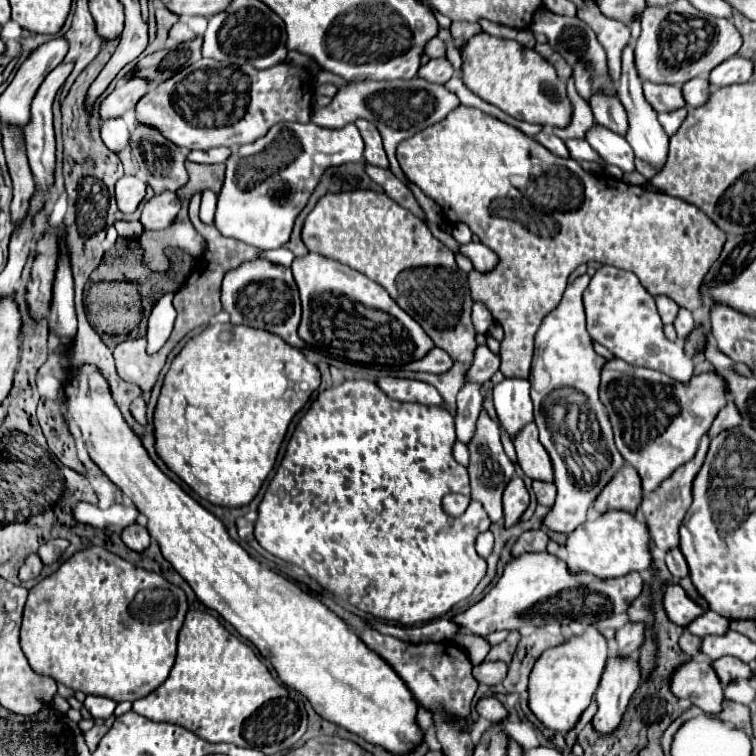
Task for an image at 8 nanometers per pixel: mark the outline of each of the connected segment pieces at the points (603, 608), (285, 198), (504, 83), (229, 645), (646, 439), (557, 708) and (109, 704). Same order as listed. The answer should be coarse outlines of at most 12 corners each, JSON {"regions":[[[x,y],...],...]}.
{"regions":[[[548,551],[504,565],[454,621],[478,635],[626,613],[642,577],[572,575]],[[276,123],[226,159],[214,225],[288,243],[328,167],[360,161],[356,125]],[[484,33],[464,85],[516,119],[570,125],[566,83],[534,49]],[[188,611],[168,679],[132,709],[210,743],[292,749],[304,731],[240,731],[288,699],[254,649]],[[616,357],[600,401],[654,491],[694,457],[724,379],[682,385]],[[594,627],[544,651],[528,683],[530,711],[570,733],[608,655]],[[86,695],[84,707],[94,719],[108,719],[116,701]]]}

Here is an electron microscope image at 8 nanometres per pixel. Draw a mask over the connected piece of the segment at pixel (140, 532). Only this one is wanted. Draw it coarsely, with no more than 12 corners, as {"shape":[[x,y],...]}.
{"shape":[[134,523],[122,531],[128,549],[142,553],[150,545],[146,527]]}

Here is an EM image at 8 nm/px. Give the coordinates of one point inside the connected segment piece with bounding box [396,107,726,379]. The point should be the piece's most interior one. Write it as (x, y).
(566, 216)

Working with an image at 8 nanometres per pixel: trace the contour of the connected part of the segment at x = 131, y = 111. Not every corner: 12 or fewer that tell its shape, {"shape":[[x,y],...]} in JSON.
{"shape":[[134,78],[116,87],[100,105],[100,119],[135,121],[135,108],[150,81]]}

